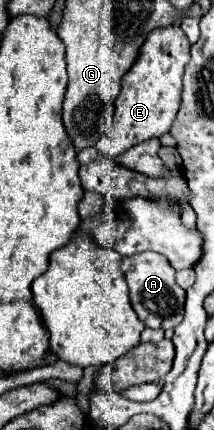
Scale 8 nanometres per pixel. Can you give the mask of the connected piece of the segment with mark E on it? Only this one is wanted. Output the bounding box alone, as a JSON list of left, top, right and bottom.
[98,28,190,156]

